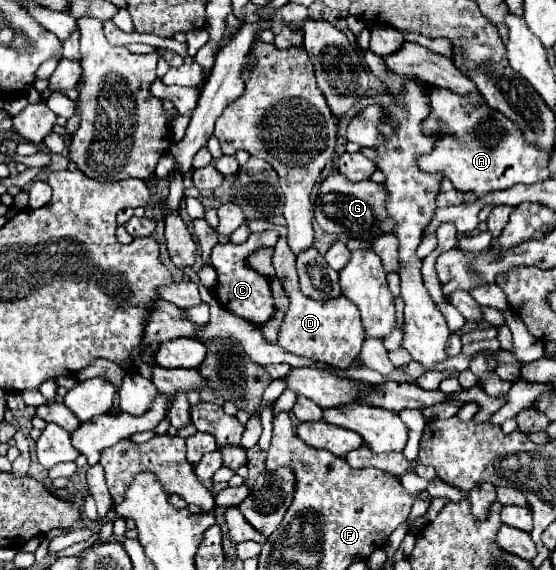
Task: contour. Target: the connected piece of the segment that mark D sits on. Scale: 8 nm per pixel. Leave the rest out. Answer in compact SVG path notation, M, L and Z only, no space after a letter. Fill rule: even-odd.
M284 237L278 239L278 245L272 255L274 271L280 283L284 285L288 297L290 297L290 309L286 311L286 317L280 325L278 333L278 345L286 349L288 353L308 357L312 361L324 361L332 367L348 369L352 361L358 357L362 343L364 343L364 329L360 325L360 313L358 309L346 299L336 297L328 301L314 301L306 295L302 295L298 281L294 281L294 269L296 269L296 255L288 249L288 243Z

